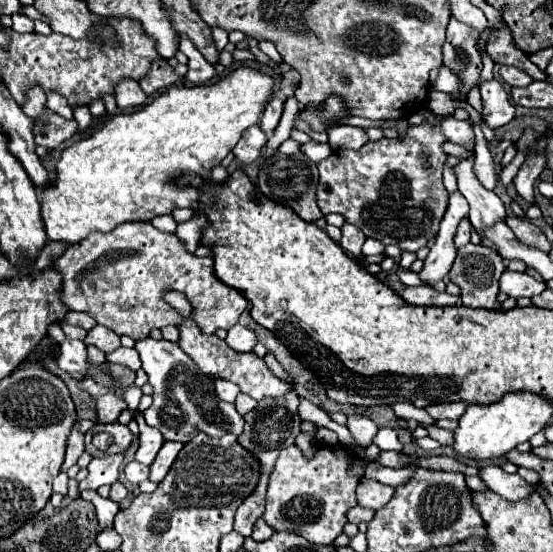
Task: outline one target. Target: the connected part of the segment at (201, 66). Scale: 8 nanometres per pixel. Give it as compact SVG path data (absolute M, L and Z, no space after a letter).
M185 33L181 35L179 49L189 57L189 71L185 75L187 81L191 81L193 85L203 85L215 77L215 67L205 61L205 57L197 51L197 47L191 43L191 39Z

